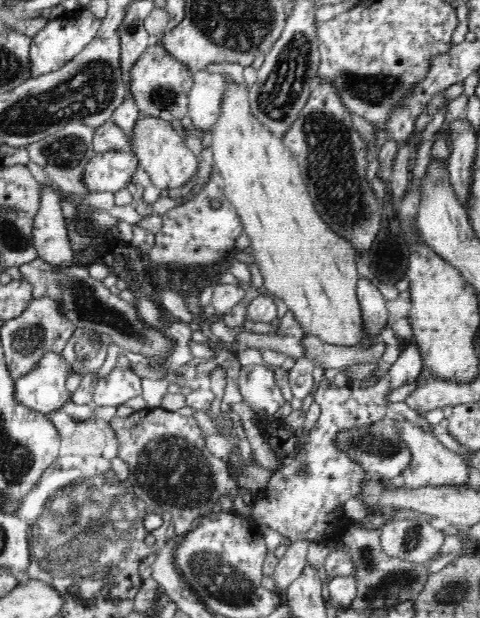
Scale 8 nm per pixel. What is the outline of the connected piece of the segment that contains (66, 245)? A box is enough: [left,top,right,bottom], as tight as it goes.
[33,186,75,266]

